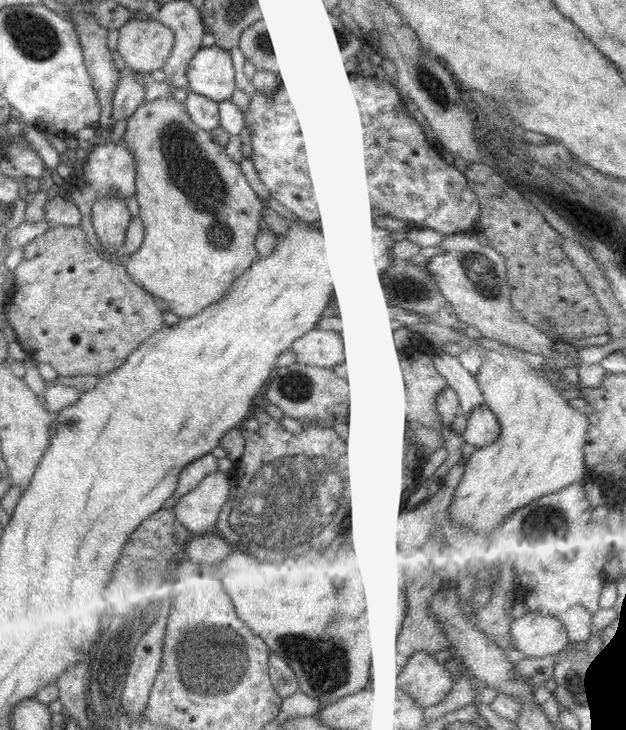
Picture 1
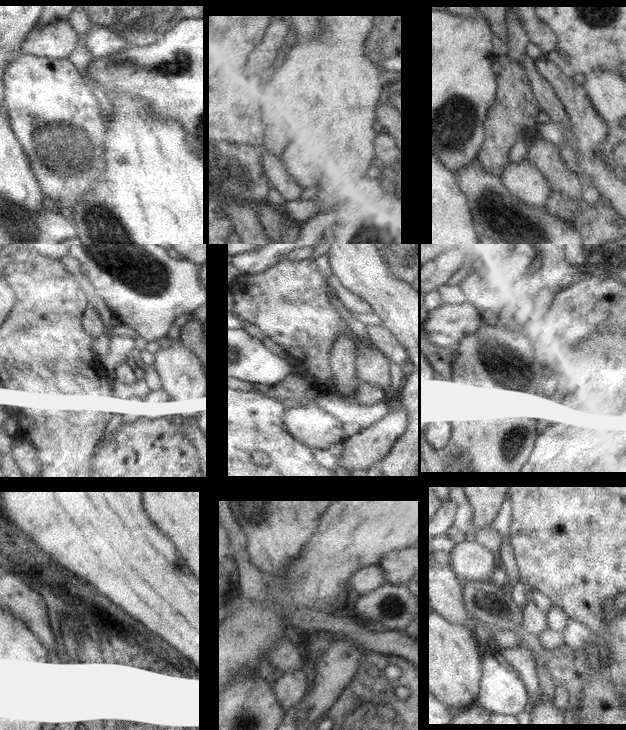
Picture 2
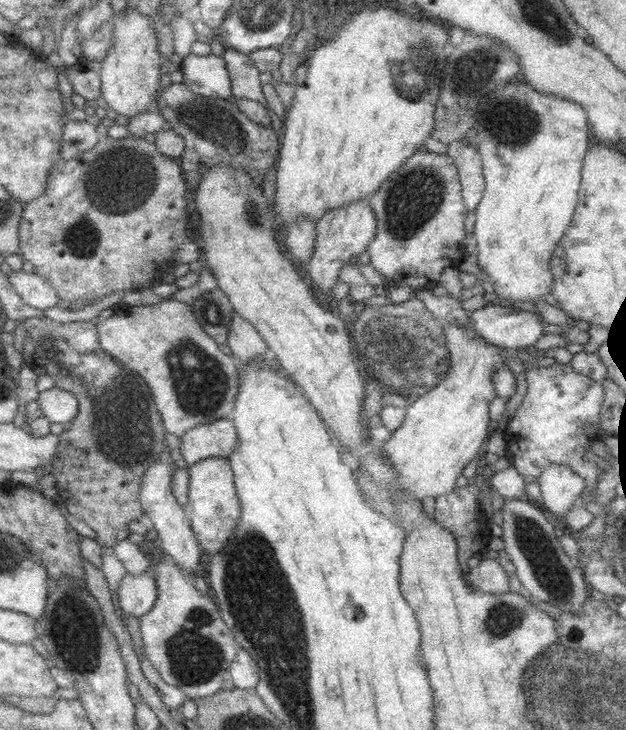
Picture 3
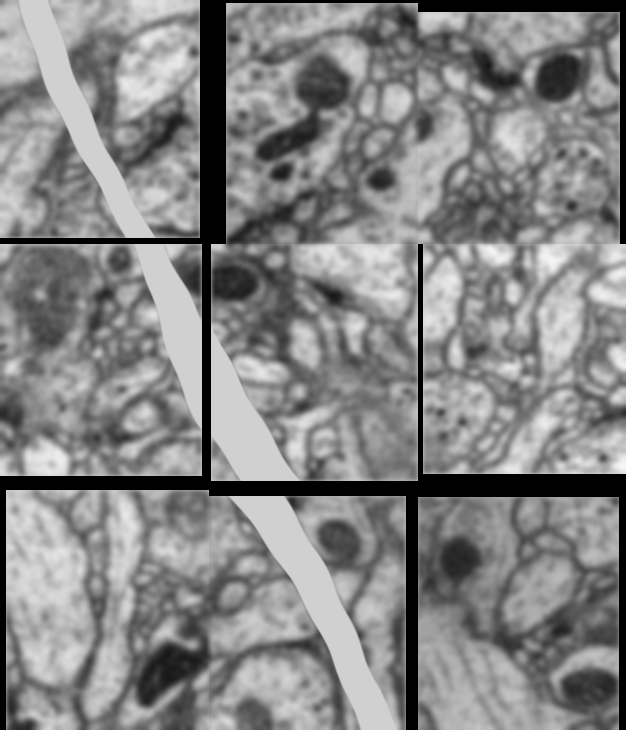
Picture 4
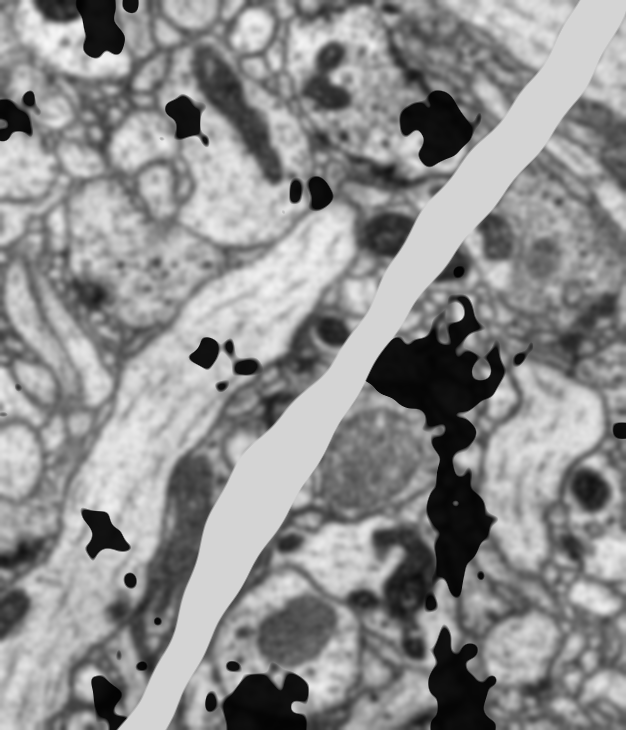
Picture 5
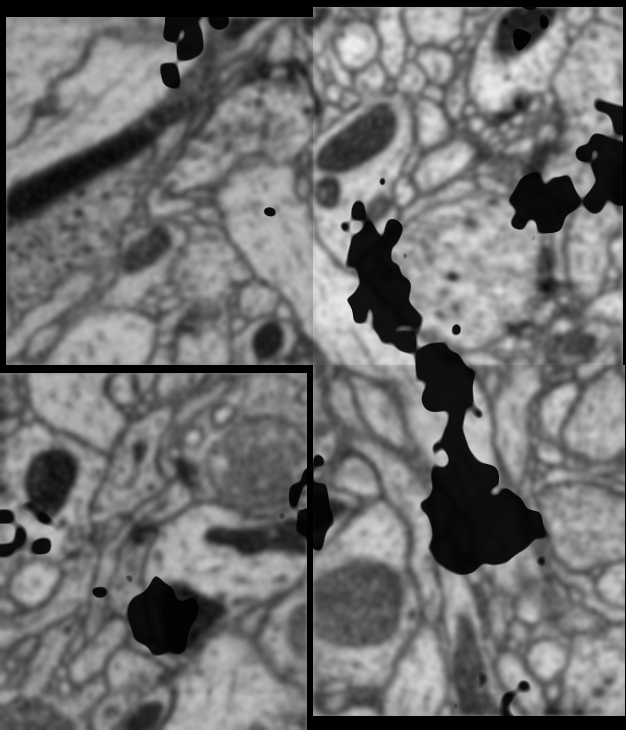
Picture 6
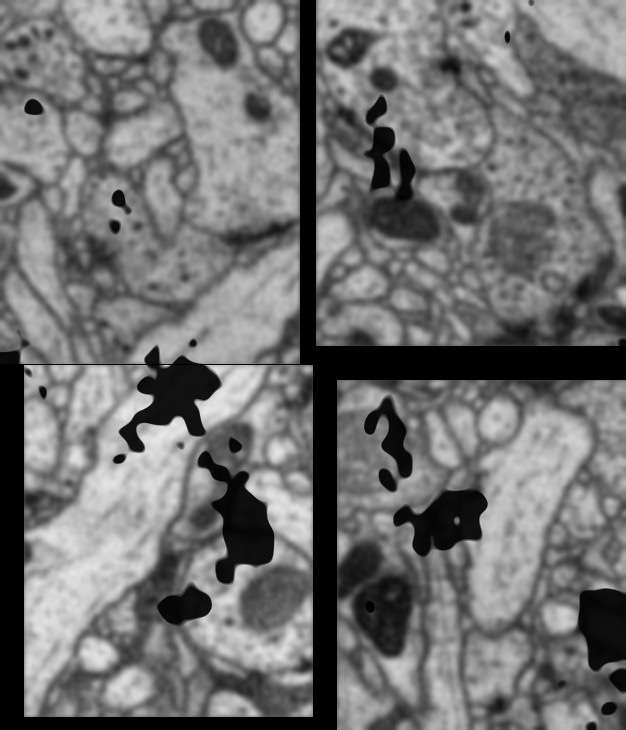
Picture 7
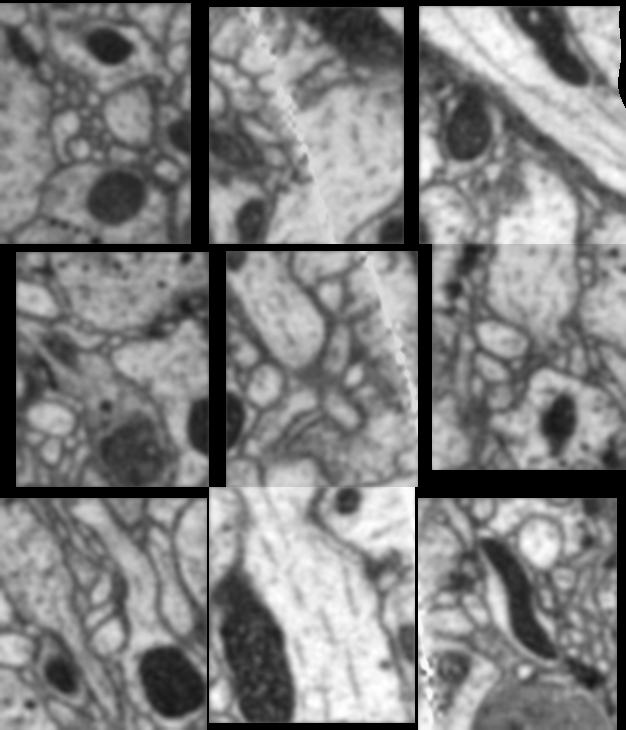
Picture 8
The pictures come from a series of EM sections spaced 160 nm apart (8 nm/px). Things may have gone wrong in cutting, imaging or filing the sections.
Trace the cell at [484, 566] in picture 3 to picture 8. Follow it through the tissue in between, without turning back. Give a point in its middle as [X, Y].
[451, 621]

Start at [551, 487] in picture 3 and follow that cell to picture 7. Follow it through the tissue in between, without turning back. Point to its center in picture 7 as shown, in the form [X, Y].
[559, 619]

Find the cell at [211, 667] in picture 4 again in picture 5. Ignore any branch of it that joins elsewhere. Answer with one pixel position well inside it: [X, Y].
[377, 673]

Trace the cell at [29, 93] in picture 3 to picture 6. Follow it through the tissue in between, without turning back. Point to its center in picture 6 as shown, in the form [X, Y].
[600, 125]

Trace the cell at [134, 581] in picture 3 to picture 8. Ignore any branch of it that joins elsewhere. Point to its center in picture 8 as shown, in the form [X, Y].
[110, 638]

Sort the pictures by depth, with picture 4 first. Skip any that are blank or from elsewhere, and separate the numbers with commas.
4, 7, 5, 1, 6, 2, 8, 3

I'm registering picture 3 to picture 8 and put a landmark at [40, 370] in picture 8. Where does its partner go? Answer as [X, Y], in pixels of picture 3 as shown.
[24, 352]

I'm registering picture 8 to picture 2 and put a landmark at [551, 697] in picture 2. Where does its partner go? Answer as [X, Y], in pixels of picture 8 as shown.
[94, 416]

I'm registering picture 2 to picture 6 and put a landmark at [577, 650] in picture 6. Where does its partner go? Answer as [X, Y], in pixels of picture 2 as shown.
[289, 424]

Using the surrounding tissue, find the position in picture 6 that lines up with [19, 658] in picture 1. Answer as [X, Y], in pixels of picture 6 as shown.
[547, 613]

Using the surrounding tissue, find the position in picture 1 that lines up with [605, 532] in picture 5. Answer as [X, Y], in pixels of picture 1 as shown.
[563, 577]

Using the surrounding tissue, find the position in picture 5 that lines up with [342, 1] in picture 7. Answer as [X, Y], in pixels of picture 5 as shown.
[304, 23]

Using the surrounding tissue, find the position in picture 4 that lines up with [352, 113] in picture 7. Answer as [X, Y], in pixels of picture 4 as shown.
[294, 192]

